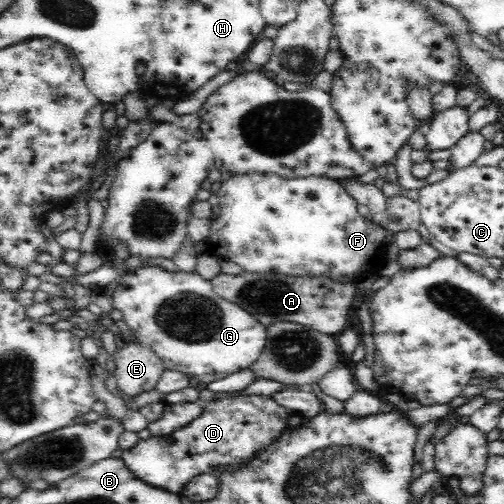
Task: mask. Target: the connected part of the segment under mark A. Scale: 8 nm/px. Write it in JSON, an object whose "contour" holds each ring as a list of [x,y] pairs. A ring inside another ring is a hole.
{"contour":[[[221,273],[211,281],[211,284],[215,294],[249,312],[264,327],[276,322],[294,322],[332,336],[337,336],[348,328],[350,324],[348,310],[352,309],[351,303],[358,287],[352,283],[338,284],[324,276],[308,279],[275,273],[243,273],[240,276]]]}

